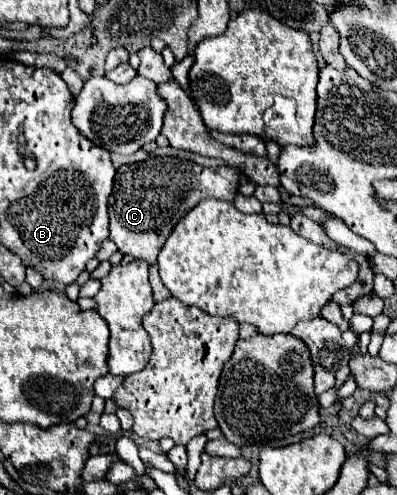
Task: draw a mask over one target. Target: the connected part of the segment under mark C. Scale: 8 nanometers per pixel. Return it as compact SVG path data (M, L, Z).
M158 155L142 163L122 165L114 177L114 189L108 201L110 213L110 239L118 245L122 255L144 259L150 265L156 257L174 225L202 199L222 199L234 203L238 195L238 181L242 173L236 167L202 167L178 157Z

